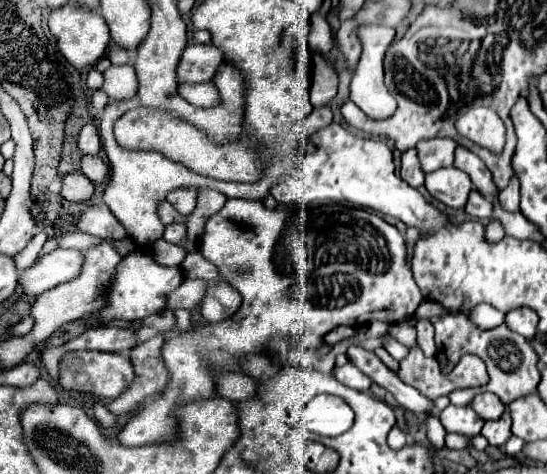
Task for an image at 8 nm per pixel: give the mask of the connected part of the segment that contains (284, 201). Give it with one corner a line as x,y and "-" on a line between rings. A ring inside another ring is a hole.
337,123
327,125
311,137
317,151
303,157
301,167
273,185
271,195
281,205
309,205
313,202
337,201
355,203
361,207
371,207
387,217
401,219
405,225
415,227
419,233
435,233
447,227
447,215
431,205
419,189
407,185
399,175
395,175
391,149
381,141
357,139
347,129

